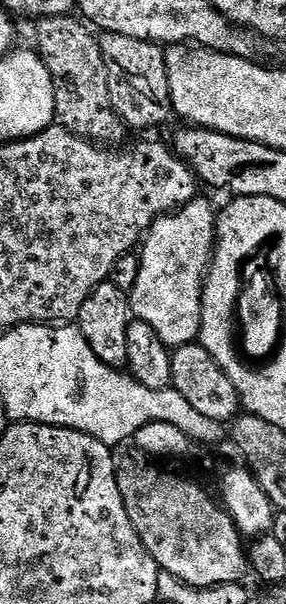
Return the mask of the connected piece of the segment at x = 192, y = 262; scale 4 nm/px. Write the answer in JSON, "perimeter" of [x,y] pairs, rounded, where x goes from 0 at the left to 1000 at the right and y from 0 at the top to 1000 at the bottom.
{"perimeter":[[[713,325],[671,328],[650,341],[626,341],[598,354],[566,354],[563,359],[535,366],[514,386],[503,389],[500,399],[486,407],[486,425],[493,442],[486,444],[486,464],[472,464],[472,477],[451,482],[451,507],[465,513],[465,526],[500,536],[528,536],[528,543],[542,543],[542,553],[556,556],[556,563],[570,563],[570,570],[594,576],[626,573],[678,571],[703,558],[703,525],[710,523],[710,477],[717,475],[717,457],[731,452],[731,444],[745,437],[745,409],[759,406],[759,356],[762,349],[745,348],[745,341]]]}

